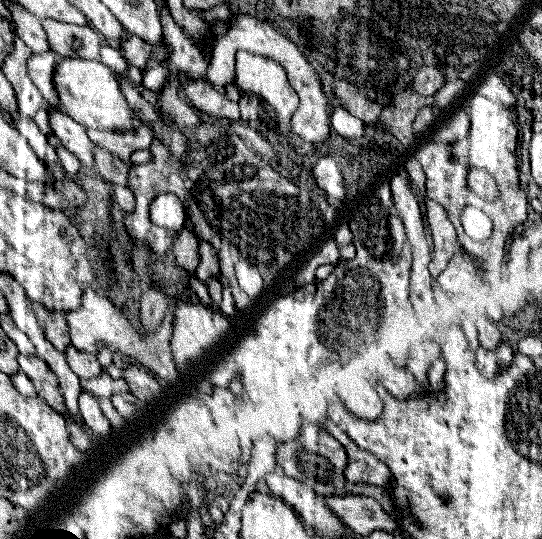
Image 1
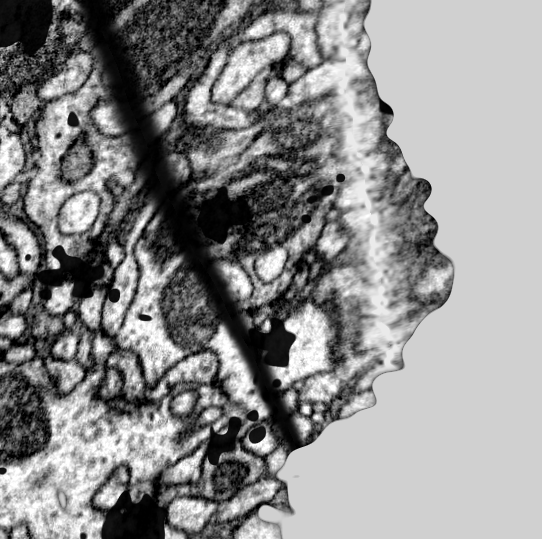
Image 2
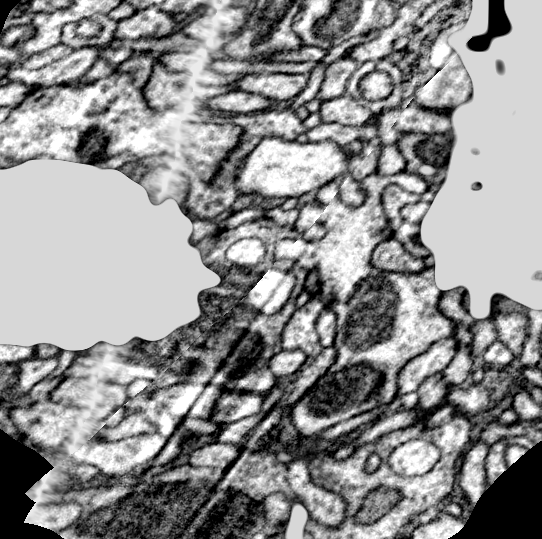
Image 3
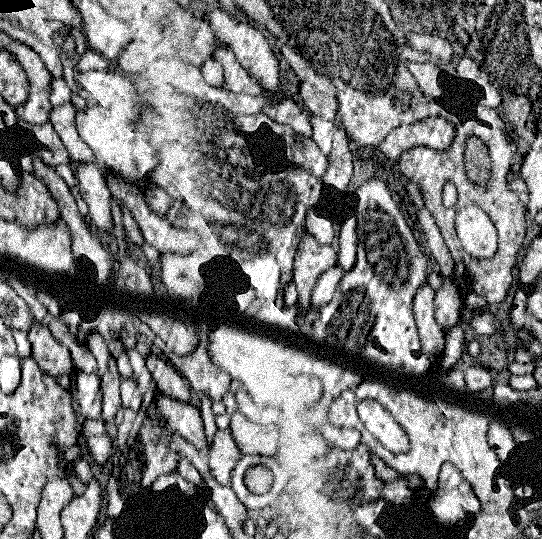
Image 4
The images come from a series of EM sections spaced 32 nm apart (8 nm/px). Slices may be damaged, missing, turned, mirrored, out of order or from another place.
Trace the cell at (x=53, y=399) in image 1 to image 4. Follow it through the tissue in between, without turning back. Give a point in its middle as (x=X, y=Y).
(x=48, y=354)

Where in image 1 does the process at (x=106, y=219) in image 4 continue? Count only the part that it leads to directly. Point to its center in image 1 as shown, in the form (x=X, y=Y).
(x=73, y=136)

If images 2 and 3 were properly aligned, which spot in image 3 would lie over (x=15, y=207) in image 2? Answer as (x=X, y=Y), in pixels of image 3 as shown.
(x=454, y=500)

